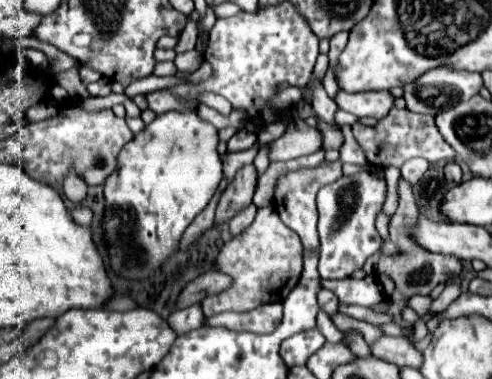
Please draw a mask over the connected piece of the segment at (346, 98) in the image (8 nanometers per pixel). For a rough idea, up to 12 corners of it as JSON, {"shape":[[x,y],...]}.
{"shape":[[389,91],[337,93],[337,107],[355,117],[385,117]]}

